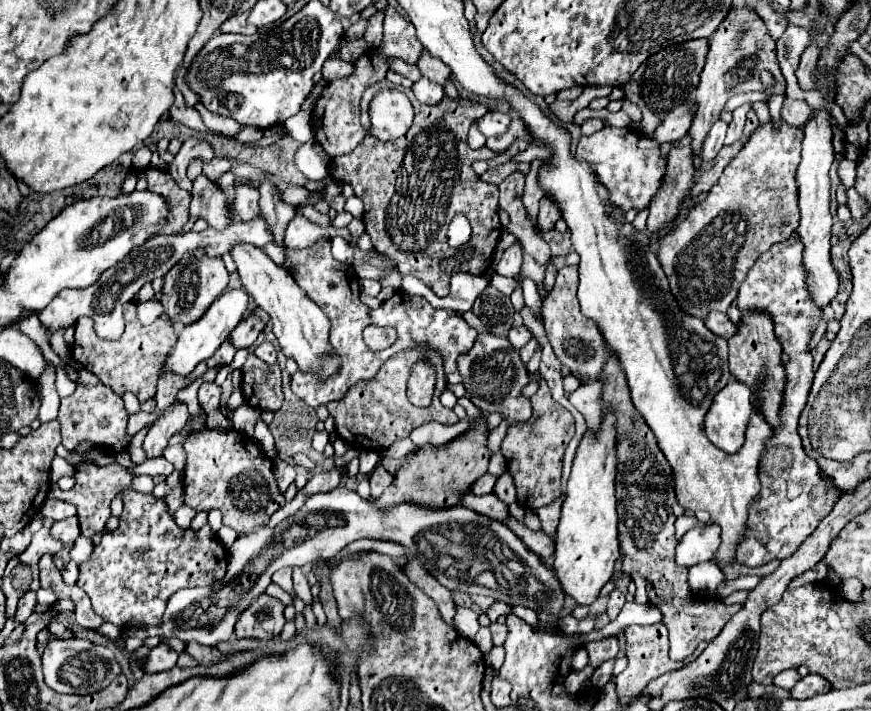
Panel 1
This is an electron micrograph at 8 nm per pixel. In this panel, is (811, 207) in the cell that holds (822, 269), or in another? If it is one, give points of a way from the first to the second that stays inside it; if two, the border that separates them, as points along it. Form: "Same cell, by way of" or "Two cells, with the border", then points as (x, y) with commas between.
Same cell, by way of (818, 222)

